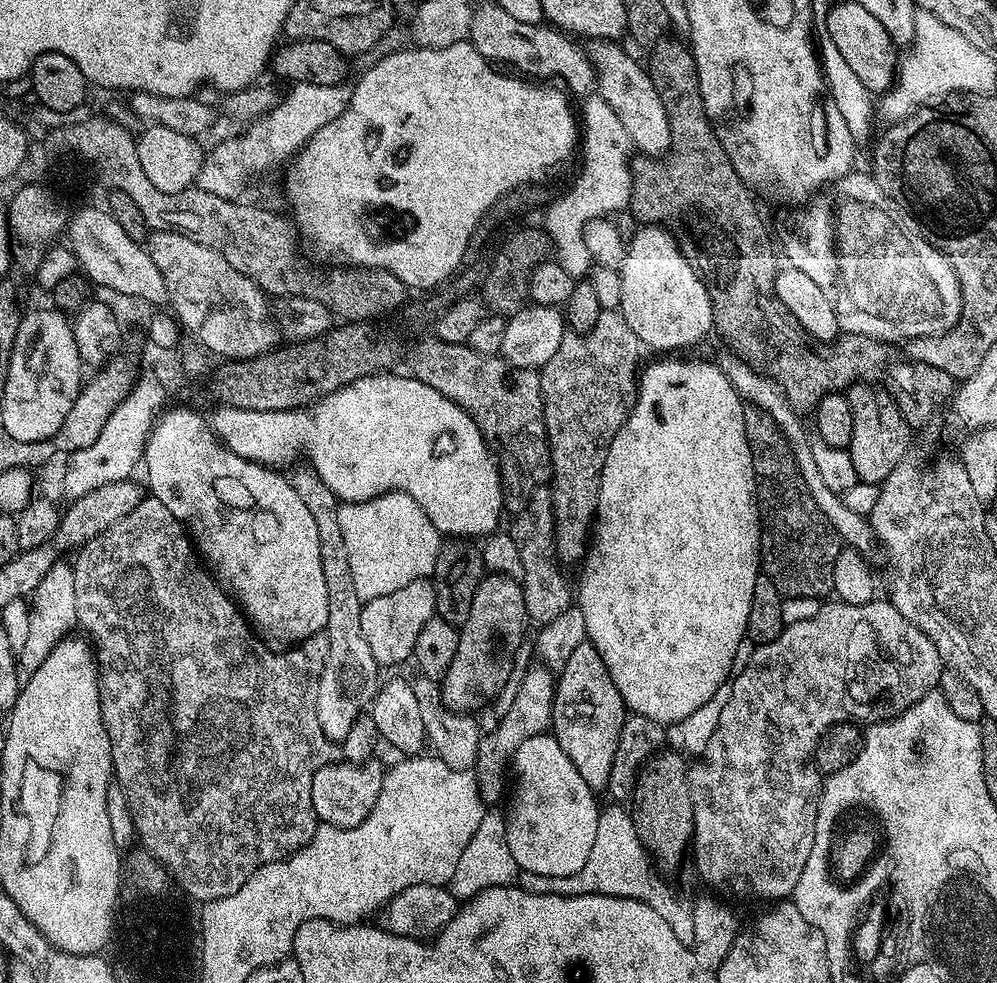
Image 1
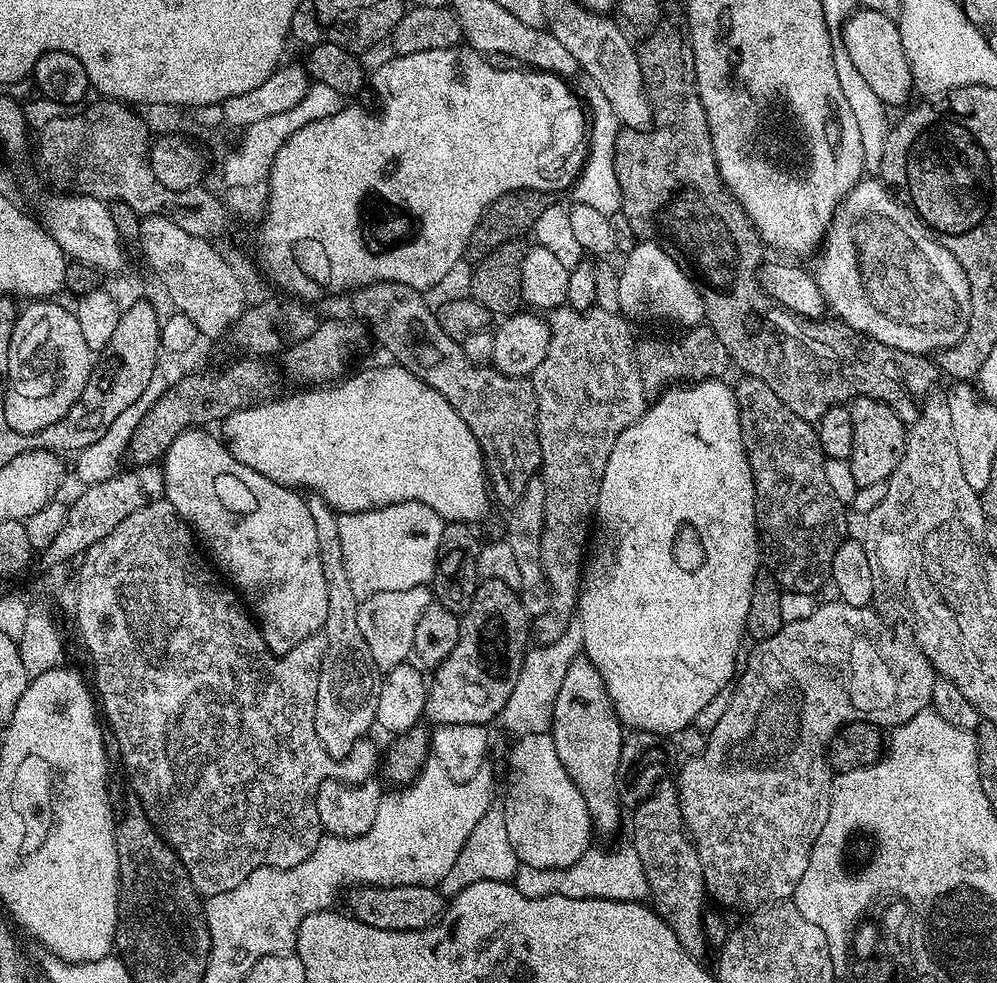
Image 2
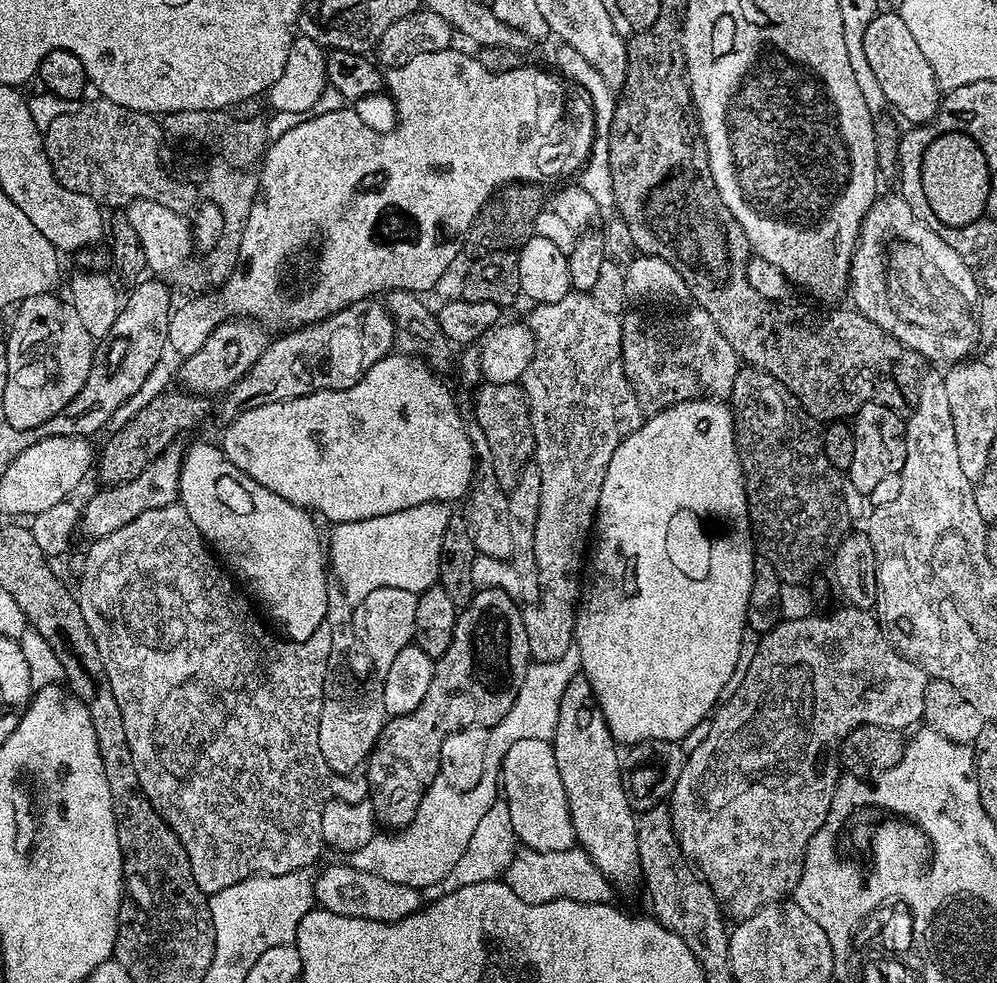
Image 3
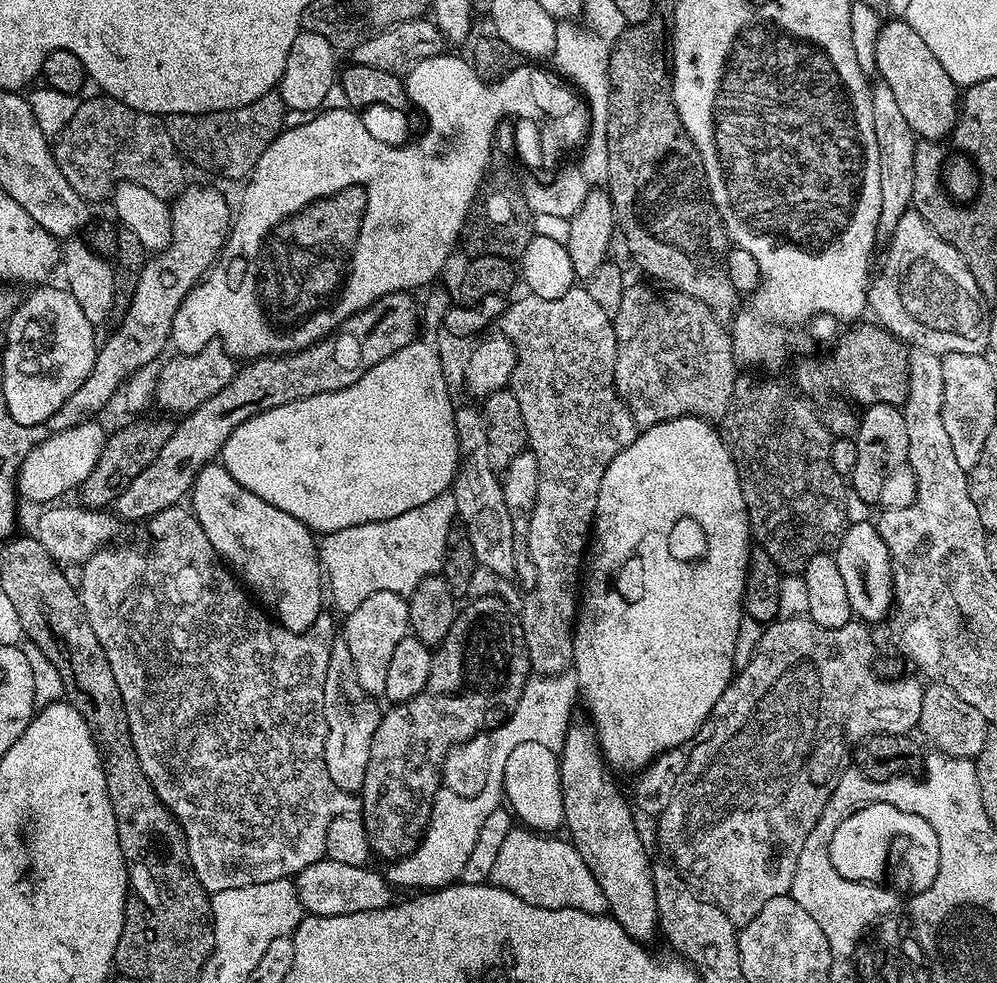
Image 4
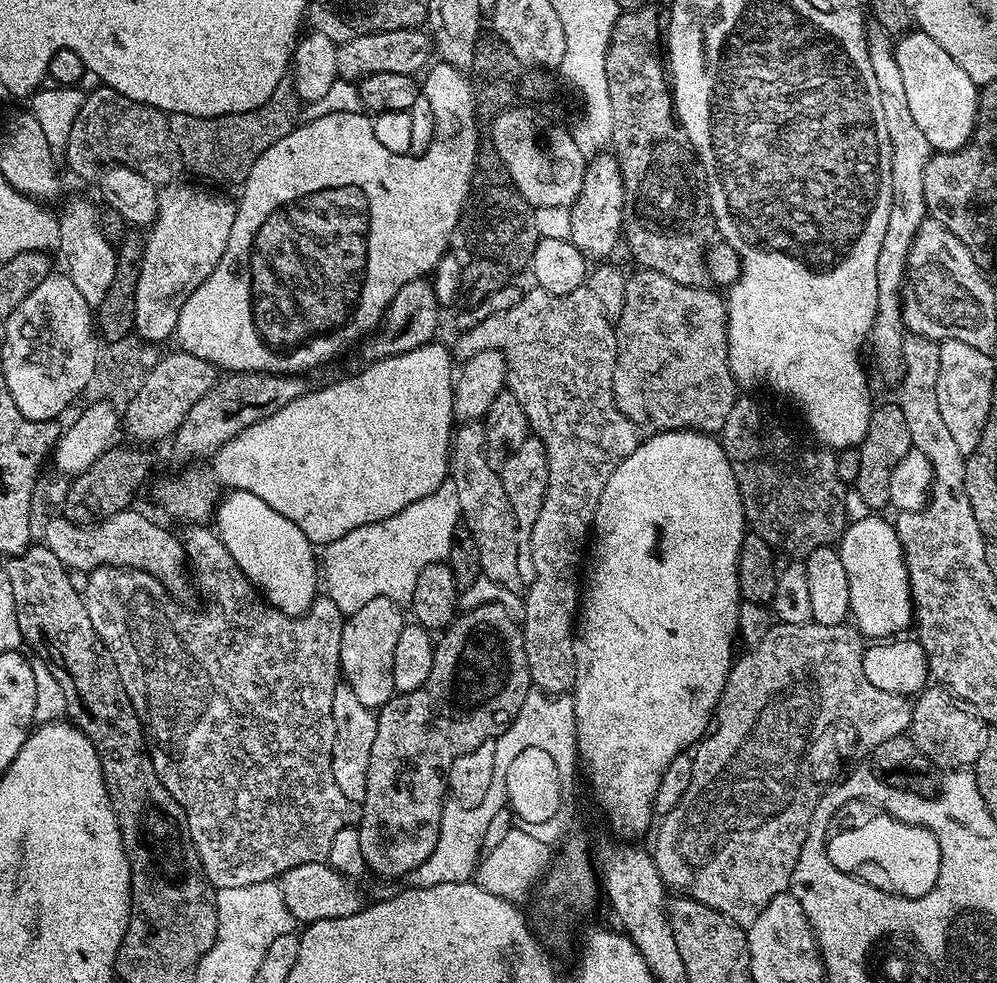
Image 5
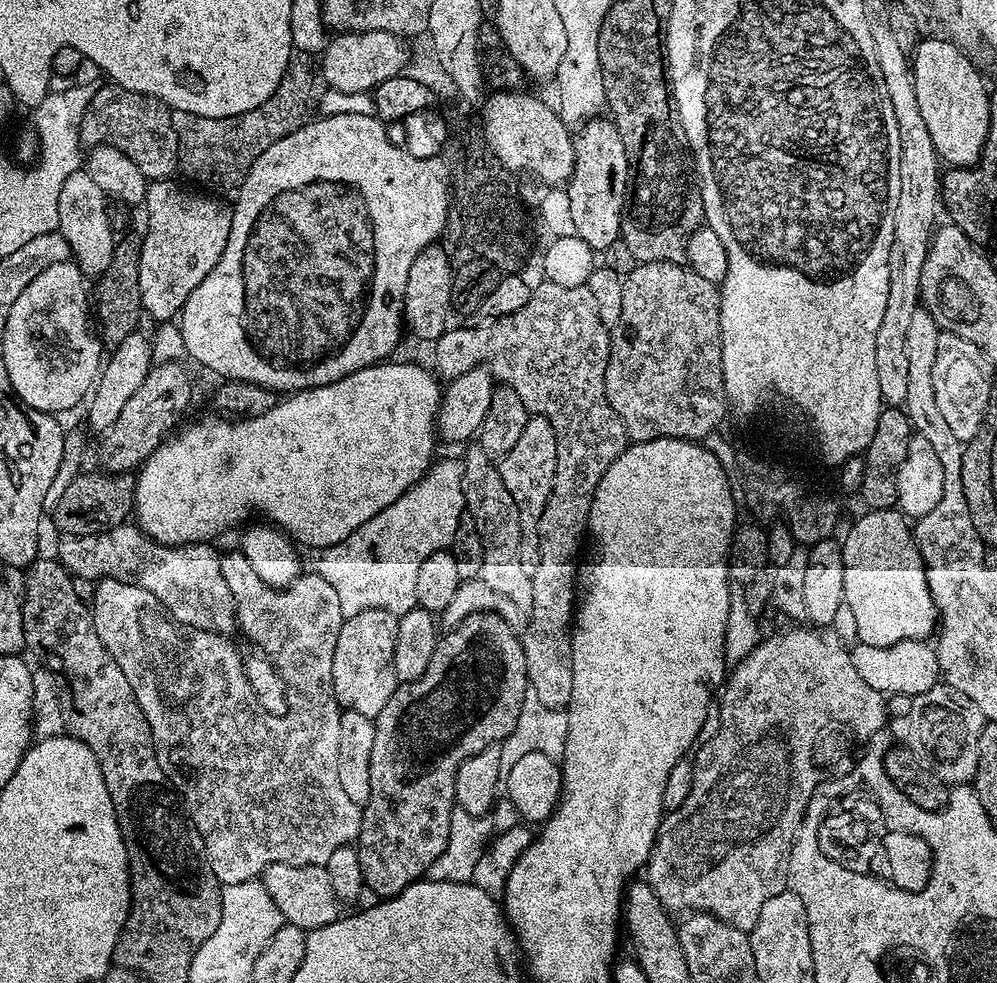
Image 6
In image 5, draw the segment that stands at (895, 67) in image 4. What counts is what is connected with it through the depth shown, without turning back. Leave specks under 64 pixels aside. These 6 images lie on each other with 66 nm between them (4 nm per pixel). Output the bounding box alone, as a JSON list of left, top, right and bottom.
[895,30,980,153]

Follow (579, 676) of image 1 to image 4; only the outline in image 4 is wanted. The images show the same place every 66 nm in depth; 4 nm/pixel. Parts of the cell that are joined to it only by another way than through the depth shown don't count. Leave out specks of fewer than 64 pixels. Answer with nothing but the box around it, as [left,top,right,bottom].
[558,722,660,942]

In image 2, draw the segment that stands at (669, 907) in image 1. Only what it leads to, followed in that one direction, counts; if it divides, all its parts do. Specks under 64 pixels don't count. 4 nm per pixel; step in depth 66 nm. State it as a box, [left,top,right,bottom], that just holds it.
[530,846,649,902]

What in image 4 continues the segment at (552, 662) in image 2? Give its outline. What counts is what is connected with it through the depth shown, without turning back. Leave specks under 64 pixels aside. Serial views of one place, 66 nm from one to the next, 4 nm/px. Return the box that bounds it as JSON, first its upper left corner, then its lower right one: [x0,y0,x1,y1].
[492,670,579,770]

